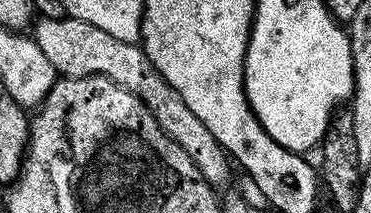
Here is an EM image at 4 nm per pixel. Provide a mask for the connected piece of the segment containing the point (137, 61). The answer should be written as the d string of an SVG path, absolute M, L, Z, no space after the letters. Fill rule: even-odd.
M71 16L61 19L42 17L32 26L31 33L58 75L106 77L119 83L127 91L134 93L151 111L151 115L155 115L155 123L159 123L159 127L163 127L163 131L167 131L167 135L171 135L171 139L175 139L175 143L179 143L179 147L183 147L183 151L191 155L195 167L199 167L208 185L220 187L228 179L231 161L225 150L213 138L211 131L203 127L203 122L196 117L195 111L191 111L191 107L187 107L187 103L179 99L179 95L170 87L167 79L163 79L159 71L155 71L140 44L115 39L100 27L91 27L91 23L83 23L83 19Z

